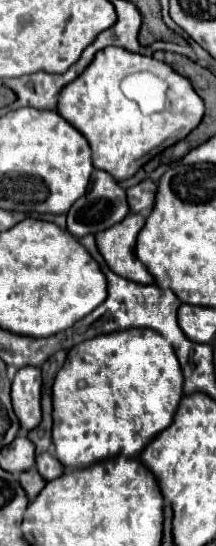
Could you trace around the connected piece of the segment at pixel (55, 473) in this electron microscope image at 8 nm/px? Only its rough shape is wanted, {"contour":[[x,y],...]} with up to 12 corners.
{"contour":[[48,451],[36,457],[36,469],[46,481],[64,473],[64,465]]}

